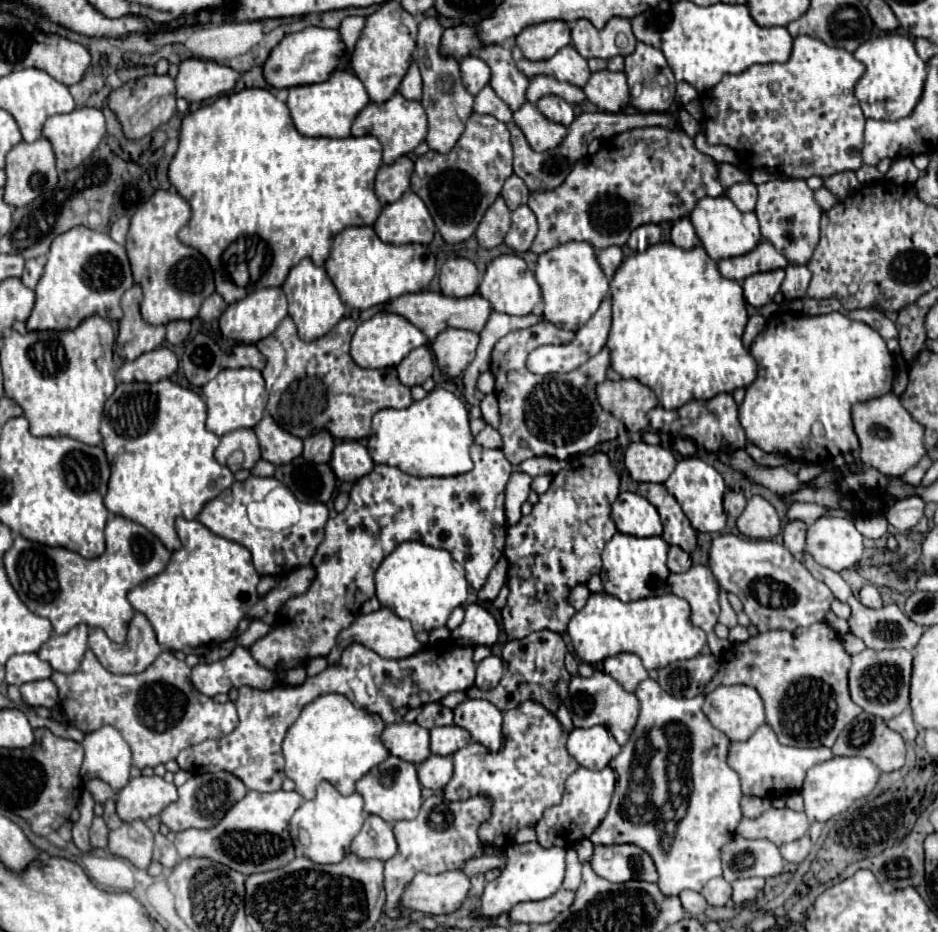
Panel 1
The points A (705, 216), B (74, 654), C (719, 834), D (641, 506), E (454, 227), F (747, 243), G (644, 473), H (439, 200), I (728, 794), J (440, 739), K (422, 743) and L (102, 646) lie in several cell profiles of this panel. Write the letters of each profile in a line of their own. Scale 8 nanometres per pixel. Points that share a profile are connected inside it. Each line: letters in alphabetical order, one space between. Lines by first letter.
A F
B
C I
D
E H
G
J
K
L

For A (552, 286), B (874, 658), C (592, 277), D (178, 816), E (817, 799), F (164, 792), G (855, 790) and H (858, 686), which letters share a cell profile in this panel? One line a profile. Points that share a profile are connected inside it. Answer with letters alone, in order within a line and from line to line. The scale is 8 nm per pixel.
A C
B H
D
E G
F

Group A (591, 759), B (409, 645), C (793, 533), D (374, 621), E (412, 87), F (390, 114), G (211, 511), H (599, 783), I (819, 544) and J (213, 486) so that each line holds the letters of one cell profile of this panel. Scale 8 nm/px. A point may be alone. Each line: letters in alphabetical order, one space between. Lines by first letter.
A
B D
C
E
F
G
H
I
J

